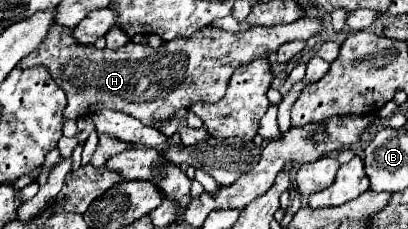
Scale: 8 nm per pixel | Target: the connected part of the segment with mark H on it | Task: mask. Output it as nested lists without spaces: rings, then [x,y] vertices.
[[[303,17],[295,23],[289,25],[277,25],[277,27],[251,27],[247,31],[239,33],[227,33],[215,27],[207,27],[197,31],[193,37],[177,37],[175,41],[163,43],[159,49],[153,49],[151,45],[139,45],[129,41],[125,47],[119,51],[109,51],[109,49],[97,49],[95,45],[83,45],[75,41],[73,37],[75,27],[65,27],[65,25],[55,25],[49,31],[49,37],[45,37],[43,45],[33,51],[33,55],[25,57],[19,67],[35,67],[35,65],[45,65],[53,79],[63,87],[67,95],[67,107],[63,111],[65,119],[79,119],[83,115],[91,115],[97,109],[115,109],[121,113],[127,113],[135,119],[139,119],[143,125],[159,129],[167,119],[171,119],[175,113],[189,109],[197,101],[209,101],[215,103],[225,95],[227,83],[231,73],[245,65],[247,61],[259,59],[259,57],[269,57],[275,53],[283,43],[293,41],[293,39],[309,39],[313,33],[321,29],[317,17]]]

